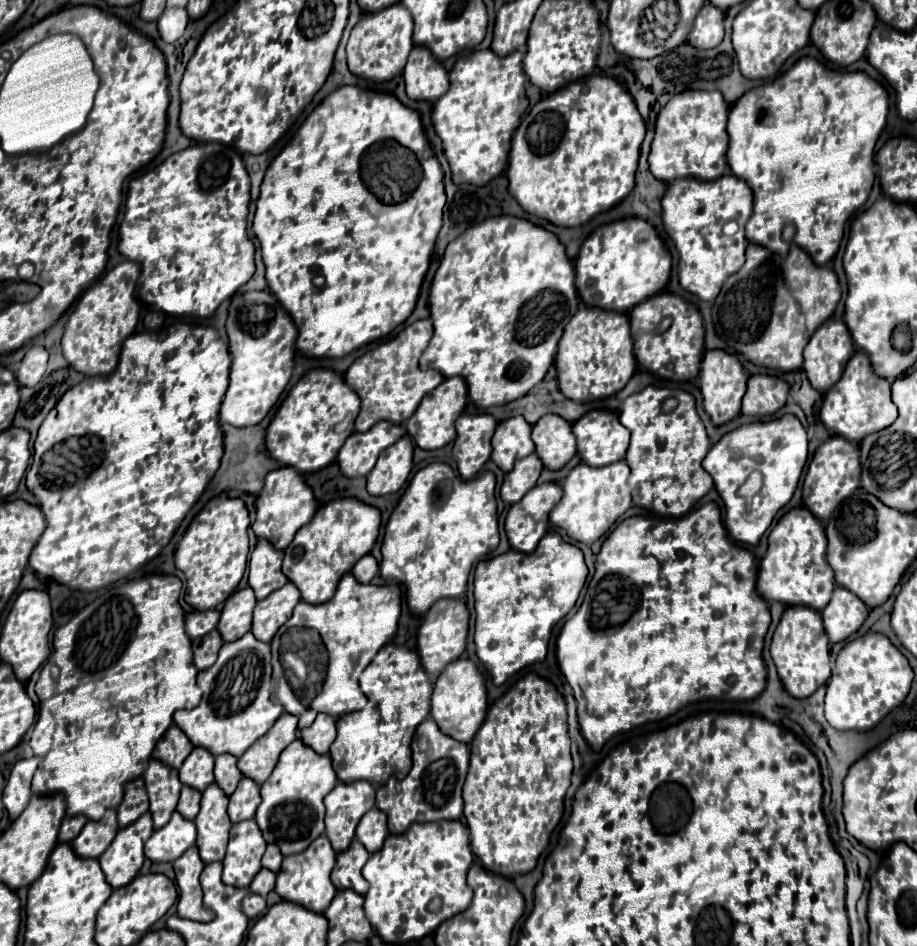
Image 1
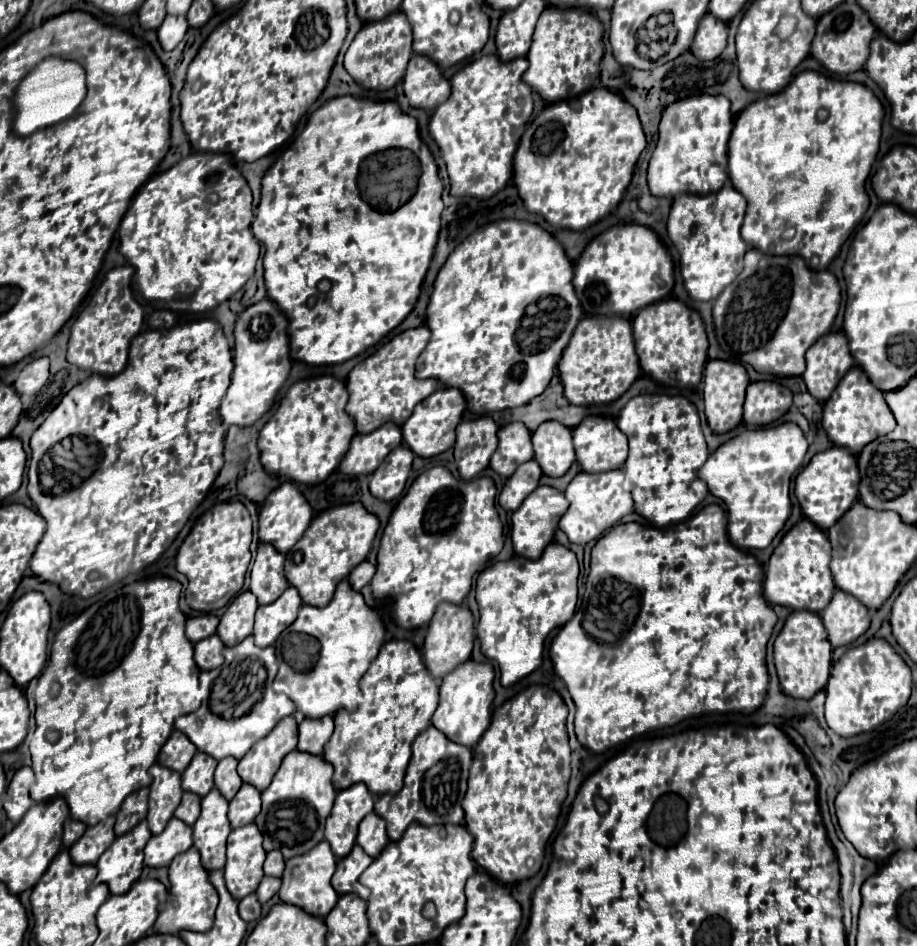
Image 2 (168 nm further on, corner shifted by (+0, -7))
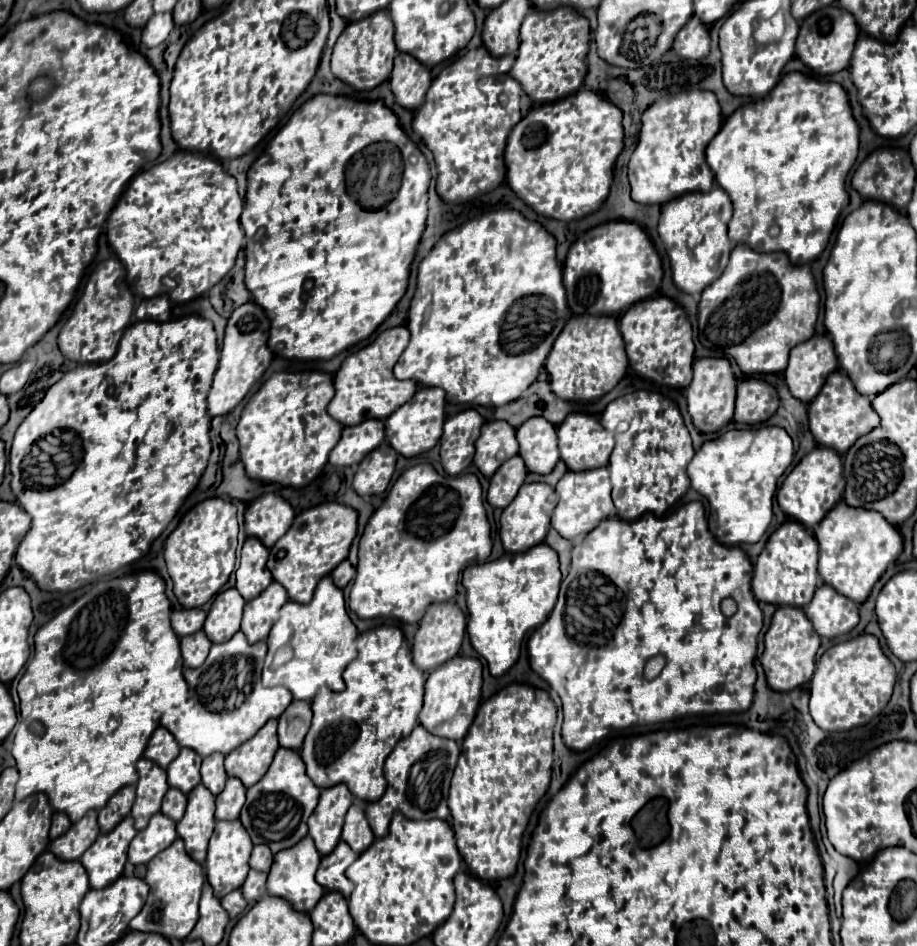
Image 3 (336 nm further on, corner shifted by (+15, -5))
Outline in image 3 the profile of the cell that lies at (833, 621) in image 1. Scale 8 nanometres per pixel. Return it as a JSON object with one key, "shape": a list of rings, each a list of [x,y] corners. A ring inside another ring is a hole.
{"shape":[[[827,584],[817,588],[813,600],[803,610],[817,634],[825,638],[847,634],[859,622],[859,606]]]}

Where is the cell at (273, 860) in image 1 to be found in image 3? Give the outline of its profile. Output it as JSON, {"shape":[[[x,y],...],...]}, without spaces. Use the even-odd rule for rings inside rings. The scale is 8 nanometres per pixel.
{"shape":[[[259,844],[253,848],[251,852],[251,868],[259,870],[259,872],[269,872],[271,864],[273,864],[273,854],[269,848],[265,848],[265,844]]]}

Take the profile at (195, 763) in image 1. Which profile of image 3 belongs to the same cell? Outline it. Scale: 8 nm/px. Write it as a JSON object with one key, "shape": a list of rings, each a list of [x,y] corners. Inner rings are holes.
{"shape":[[[181,748],[179,756],[167,766],[169,784],[173,788],[179,788],[183,794],[189,794],[201,782],[199,766],[201,766],[201,756],[191,748]]]}

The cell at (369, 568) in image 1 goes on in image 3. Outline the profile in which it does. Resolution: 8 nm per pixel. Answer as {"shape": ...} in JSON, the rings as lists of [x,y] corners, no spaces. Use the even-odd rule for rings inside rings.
{"shape":[[[343,560],[343,562],[331,572],[331,578],[333,578],[333,582],[337,584],[337,588],[345,588],[345,586],[353,580],[353,576],[355,576],[355,568],[351,566],[349,560]]]}

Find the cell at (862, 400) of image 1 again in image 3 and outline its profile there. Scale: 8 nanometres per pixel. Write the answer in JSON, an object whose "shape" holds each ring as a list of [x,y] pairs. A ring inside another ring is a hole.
{"shape":[[[835,370],[827,378],[827,382],[821,388],[821,392],[817,394],[817,398],[809,404],[811,434],[815,436],[817,444],[833,448],[839,454],[845,454],[855,444],[857,438],[861,438],[863,434],[869,434],[873,428],[877,428],[877,424],[879,424],[879,416],[871,406],[871,398],[861,396],[843,370]]]}

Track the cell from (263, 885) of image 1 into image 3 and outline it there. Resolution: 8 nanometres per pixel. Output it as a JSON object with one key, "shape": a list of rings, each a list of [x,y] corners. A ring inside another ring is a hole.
{"shape":[[[249,870],[249,876],[247,876],[245,884],[241,886],[241,890],[243,890],[245,900],[259,900],[261,896],[267,894],[267,874]]]}

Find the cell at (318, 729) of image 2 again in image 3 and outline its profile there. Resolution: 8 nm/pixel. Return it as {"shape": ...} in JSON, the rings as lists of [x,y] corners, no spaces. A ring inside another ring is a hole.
{"shape":[[[293,700],[289,708],[279,716],[279,744],[283,748],[299,750],[303,738],[311,726],[311,702]]]}

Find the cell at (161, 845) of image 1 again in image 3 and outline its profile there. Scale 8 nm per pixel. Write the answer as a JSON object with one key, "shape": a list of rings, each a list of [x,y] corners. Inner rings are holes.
{"shape":[[[157,812],[151,816],[149,826],[139,830],[137,836],[129,844],[129,862],[133,864],[147,864],[153,856],[173,844],[177,838],[175,822],[165,814]]]}

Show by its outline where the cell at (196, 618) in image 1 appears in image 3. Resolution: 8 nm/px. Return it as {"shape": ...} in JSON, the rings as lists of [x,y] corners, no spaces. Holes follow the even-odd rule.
{"shape":[[[191,608],[191,610],[175,610],[171,614],[171,626],[175,630],[177,636],[187,636],[187,634],[195,634],[203,628],[207,614],[201,608]]]}

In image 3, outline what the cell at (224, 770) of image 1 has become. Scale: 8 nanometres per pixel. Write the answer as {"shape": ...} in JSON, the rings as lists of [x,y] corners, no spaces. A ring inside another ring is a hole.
{"shape":[[[215,752],[211,756],[205,756],[203,758],[203,766],[201,766],[203,784],[215,796],[225,788],[225,782],[227,782],[227,774],[225,774],[225,768],[223,768],[223,760],[225,760],[225,756],[219,754],[219,752]]]}

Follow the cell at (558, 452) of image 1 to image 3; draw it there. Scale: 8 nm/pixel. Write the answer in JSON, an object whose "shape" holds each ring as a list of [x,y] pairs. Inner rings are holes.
{"shape":[[[545,418],[523,422],[523,426],[517,428],[517,440],[519,454],[525,460],[529,472],[549,474],[555,468],[559,460],[559,450],[555,426],[551,422],[547,422]]]}

